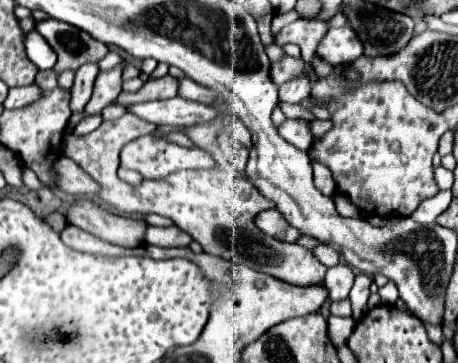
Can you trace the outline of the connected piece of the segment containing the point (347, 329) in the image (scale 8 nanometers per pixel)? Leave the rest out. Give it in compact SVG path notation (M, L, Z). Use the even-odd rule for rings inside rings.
M329 317L329 339L335 347L341 347L347 343L347 337L351 335L351 329L355 327L353 319L345 319L345 317Z

